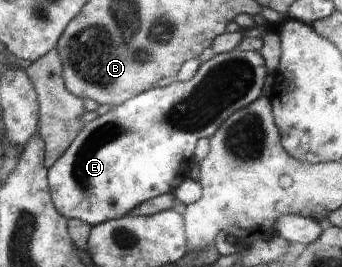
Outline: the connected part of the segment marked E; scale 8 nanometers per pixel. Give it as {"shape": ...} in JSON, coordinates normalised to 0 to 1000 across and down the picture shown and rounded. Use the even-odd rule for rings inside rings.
{"shape":[[[690,176],[594,228],[561,296],[439,330],[374,371],[368,393],[345,390],[304,431],[246,464],[208,551],[143,625],[140,678],[149,678],[143,697],[161,779],[199,820],[234,820],[278,846],[368,809],[386,779],[404,779],[427,749],[503,723],[556,667],[582,524],[626,509],[678,423],[754,371],[781,277],[769,202]]]}

